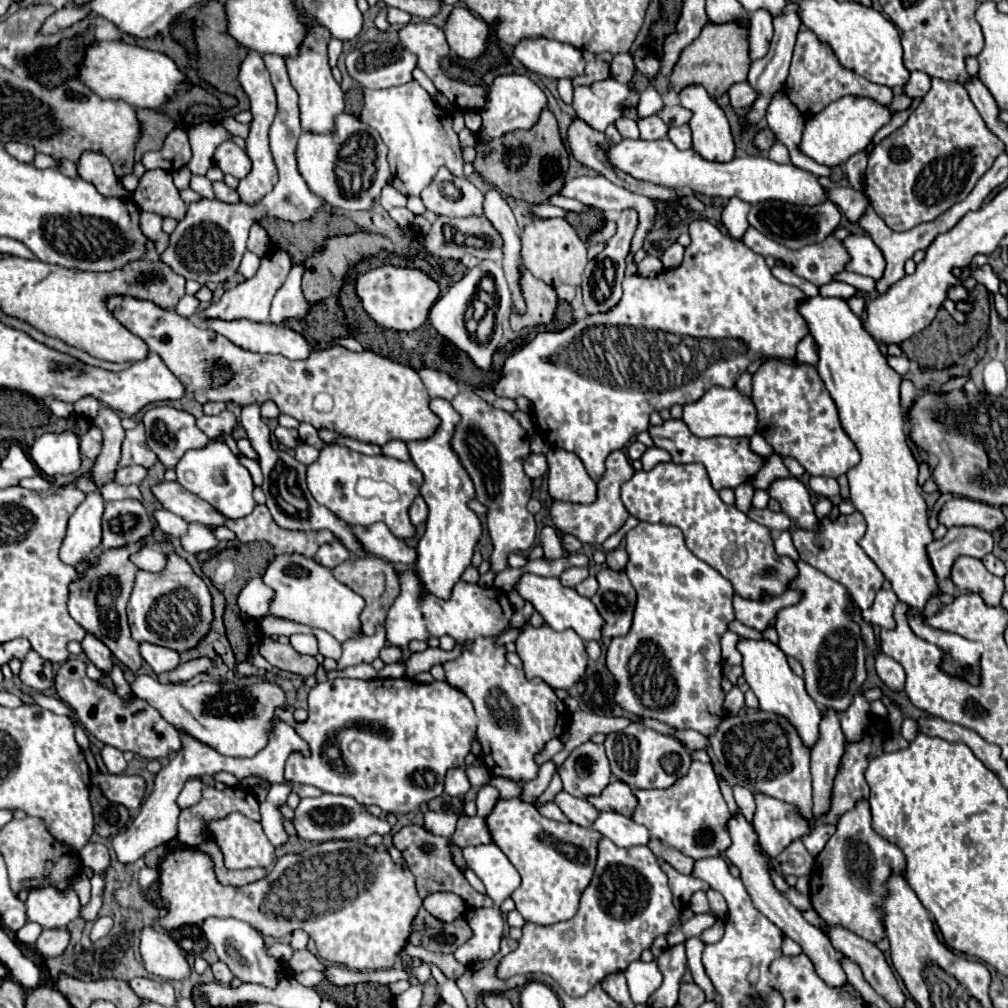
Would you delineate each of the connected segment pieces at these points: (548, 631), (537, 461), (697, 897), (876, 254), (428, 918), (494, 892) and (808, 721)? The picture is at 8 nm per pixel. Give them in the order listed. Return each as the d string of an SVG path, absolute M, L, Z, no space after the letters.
M524 624L516 638L516 654L520 656L528 678L538 676L548 686L562 688L562 690L568 690L582 676L582 672L586 670L586 662L588 662L584 642L574 630L556 632L548 624L542 624L538 628L532 624Z
M530 454L524 462L524 472L530 480L540 478L546 472L546 468L548 468L548 464L546 464L546 458L542 454Z
M696 892L690 900L690 910L694 914L700 914L700 912L710 912L710 906L708 906L708 900L706 900L706 894L704 892Z
M850 234L842 240L844 248L850 254L850 262L846 262L846 270L848 272L856 272L862 276L870 276L874 280L878 280L884 272L884 256L878 250L878 246L872 242L870 236L866 234Z
M420 908L412 924L410 942L414 946L424 946L430 952L456 952L458 946L472 938L472 930L464 918L450 924L440 922L430 912Z
M494 842L468 846L462 854L466 864L484 882L486 894L494 900L494 908L498 908L520 886L520 874Z
M742 638L738 642L738 650L744 656L744 662L742 662L744 678L748 686L752 688L752 692L756 694L756 698L760 700L760 708L766 712L786 716L798 728L798 734L802 736L802 740L806 740L806 746L814 746L814 742L818 740L818 724L820 724L822 712L816 706L816 702L808 696L804 688L804 680L796 676L792 668L788 666L788 658L780 650L780 646L766 638L760 638L760 640Z

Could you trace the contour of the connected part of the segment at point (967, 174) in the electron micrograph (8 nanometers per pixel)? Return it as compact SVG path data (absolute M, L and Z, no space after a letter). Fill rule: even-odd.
M932 80L930 92L922 98L918 108L908 116L904 126L886 136L868 156L866 170L866 186L864 194L868 196L872 208L894 232L910 230L922 222L932 222L940 214L944 214L952 204L964 200L976 182L992 168L998 154L1004 152L1002 140L994 136L978 110L974 108L966 88L958 82L948 80Z

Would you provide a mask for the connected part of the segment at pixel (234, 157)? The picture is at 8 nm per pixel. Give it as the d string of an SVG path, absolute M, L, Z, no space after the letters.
M222 142L214 152L214 164L224 172L236 178L242 178L250 172L250 160L242 148L234 142Z

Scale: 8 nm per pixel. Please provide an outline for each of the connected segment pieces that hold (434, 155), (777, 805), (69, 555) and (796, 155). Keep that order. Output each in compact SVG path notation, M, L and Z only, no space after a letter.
M416 80L386 90L364 90L360 120L376 128L388 146L388 162L394 180L390 184L398 192L418 196L442 166L454 176L462 176L464 160L458 134L452 130L452 116L438 108Z
M756 792L754 800L754 828L760 836L760 846L770 858L776 858L794 840L800 840L814 830L816 818L804 818L794 804L766 796L762 792Z
M86 494L86 500L76 508L68 520L68 532L60 546L60 560L64 564L76 564L100 546L102 530L100 520L104 512L104 500L100 494Z
M776 92L770 106L768 106L768 112L766 112L768 128L788 148L790 160L794 166L798 166L806 172L812 172L816 176L828 178L830 168L814 162L810 156L806 156L800 150L800 138L802 138L804 122L806 122L806 118L798 112L798 108L794 108L794 104L790 104L790 100L786 100L786 96L782 96L782 92Z

